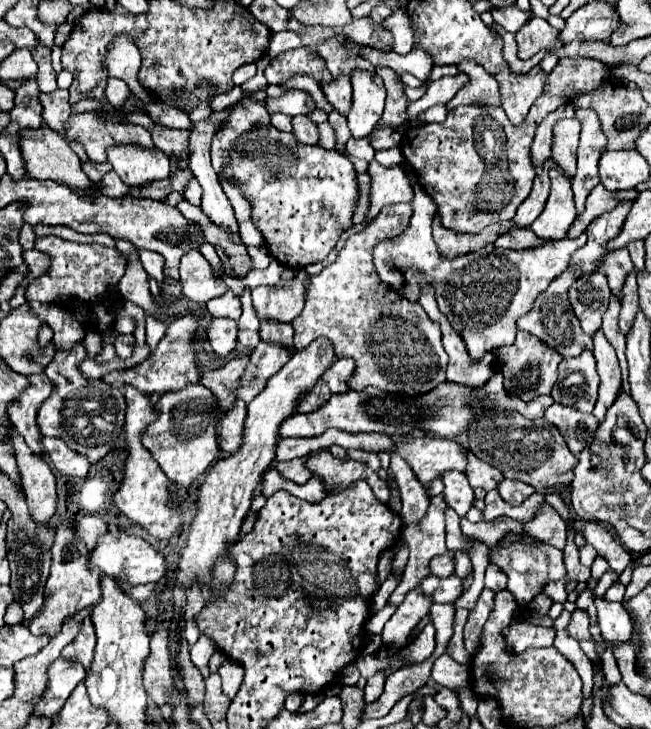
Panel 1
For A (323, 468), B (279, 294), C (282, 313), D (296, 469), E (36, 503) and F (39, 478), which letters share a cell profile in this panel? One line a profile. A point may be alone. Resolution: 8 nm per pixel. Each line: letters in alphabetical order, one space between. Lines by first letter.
A
B C
D
E F

